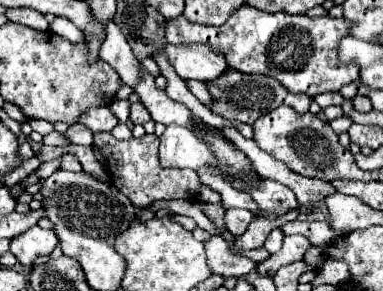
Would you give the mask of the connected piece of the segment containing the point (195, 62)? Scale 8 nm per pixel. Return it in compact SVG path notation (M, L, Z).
M170 45L162 47L162 55L182 79L210 81L226 71L226 61L220 53L206 45Z

